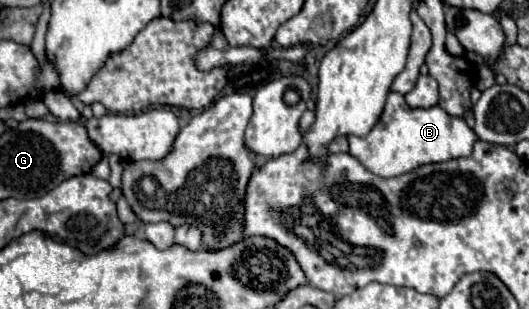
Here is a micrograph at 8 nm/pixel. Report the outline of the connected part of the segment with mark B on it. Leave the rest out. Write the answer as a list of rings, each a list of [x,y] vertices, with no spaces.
[[[398,92],[388,94],[382,116],[366,136],[348,136],[350,154],[372,174],[384,178],[412,172],[424,164],[468,156],[474,142],[476,134],[462,118],[450,118],[440,106],[410,108]]]

